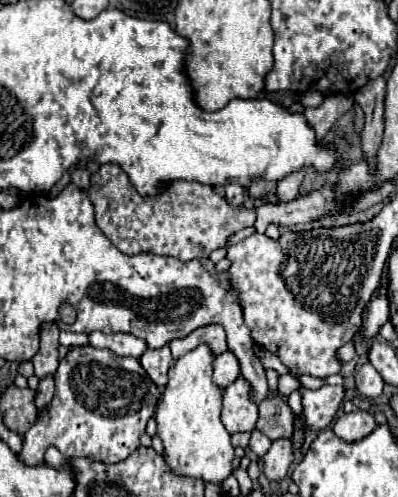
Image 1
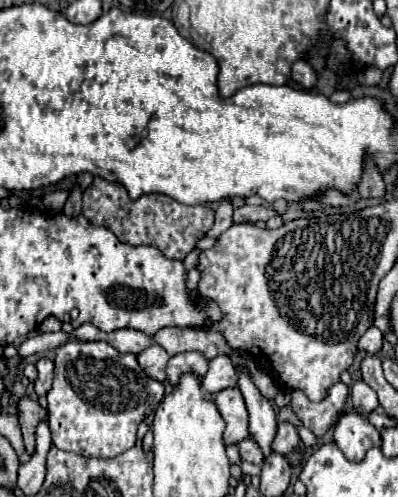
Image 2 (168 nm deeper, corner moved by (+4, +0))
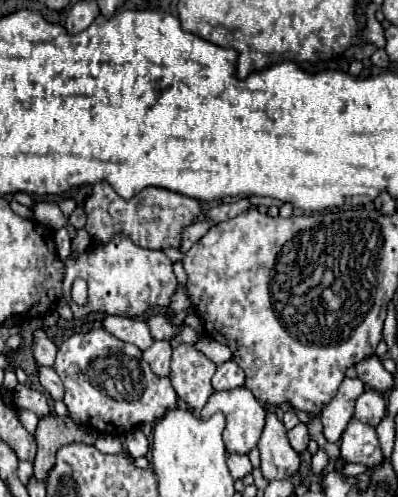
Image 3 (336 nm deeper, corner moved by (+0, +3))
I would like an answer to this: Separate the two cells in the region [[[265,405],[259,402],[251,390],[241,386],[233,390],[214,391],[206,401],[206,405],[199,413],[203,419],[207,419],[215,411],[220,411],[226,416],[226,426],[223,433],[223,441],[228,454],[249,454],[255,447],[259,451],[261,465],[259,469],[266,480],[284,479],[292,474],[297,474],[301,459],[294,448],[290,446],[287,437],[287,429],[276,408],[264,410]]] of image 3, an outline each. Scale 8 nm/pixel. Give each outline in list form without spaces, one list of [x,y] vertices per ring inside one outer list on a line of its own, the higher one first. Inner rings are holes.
[[[241,386],[233,390],[214,391],[206,401],[206,405],[199,413],[203,419],[207,419],[215,411],[220,411],[226,416],[226,426],[223,433],[223,441],[228,454],[249,454],[260,440],[261,428],[265,424],[265,405],[259,402],[251,390]]]
[[[276,408],[265,410],[265,424],[261,428],[261,436],[257,444],[257,450],[259,451],[259,460],[261,461],[259,469],[262,471],[261,473],[266,480],[284,479],[292,474],[298,473],[301,459],[294,448],[290,446],[287,429],[284,427],[280,412]]]

